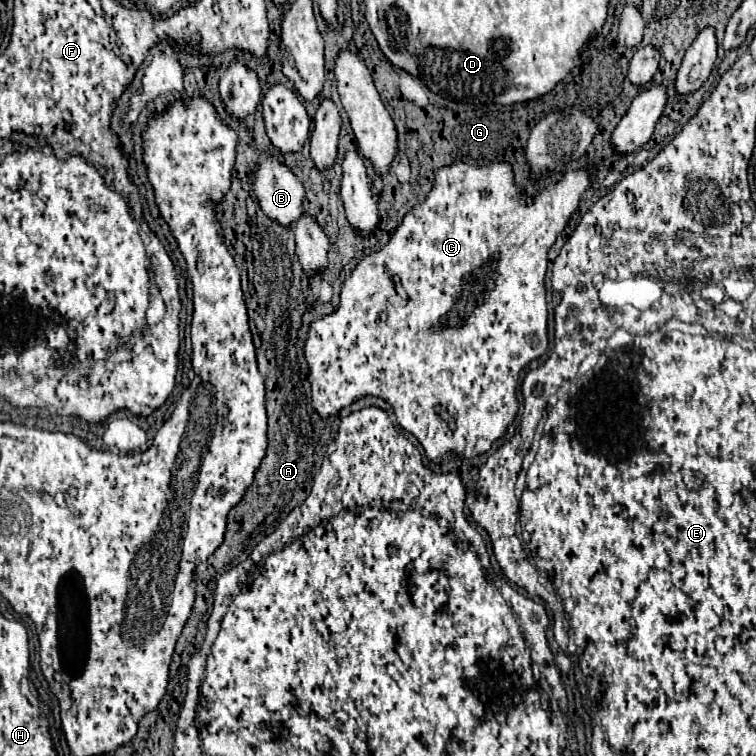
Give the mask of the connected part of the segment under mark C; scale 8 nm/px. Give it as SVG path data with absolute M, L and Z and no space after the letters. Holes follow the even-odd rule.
M455 162L447 168L437 170L437 184L429 192L427 200L419 206L415 206L409 214L405 214L403 222L391 236L391 240L373 256L361 260L357 268L347 278L339 308L321 318L315 320L309 328L309 336L305 342L305 358L309 362L309 382L313 390L313 406L321 416L337 414L341 408L349 406L353 400L373 394L383 400L387 400L397 416L397 422L403 430L411 432L421 446L425 448L425 454L433 462L441 462L447 452L455 452L461 458L475 458L491 448L491 444L505 436L507 426L513 422L517 414L517 398L515 398L515 386L519 382L519 372L535 358L545 354L547 350L547 300L545 300L545 272L547 272L547 250L553 246L557 234L567 226L569 216L579 206L579 196L591 186L591 178L587 170L571 170L559 180L557 184L545 188L537 198L521 196L517 186L513 184L513 170L507 162L497 162L491 166L475 168L463 162ZM389 274L395 274L399 282L403 282L403 292L407 298L401 298L395 290L395 282Z

